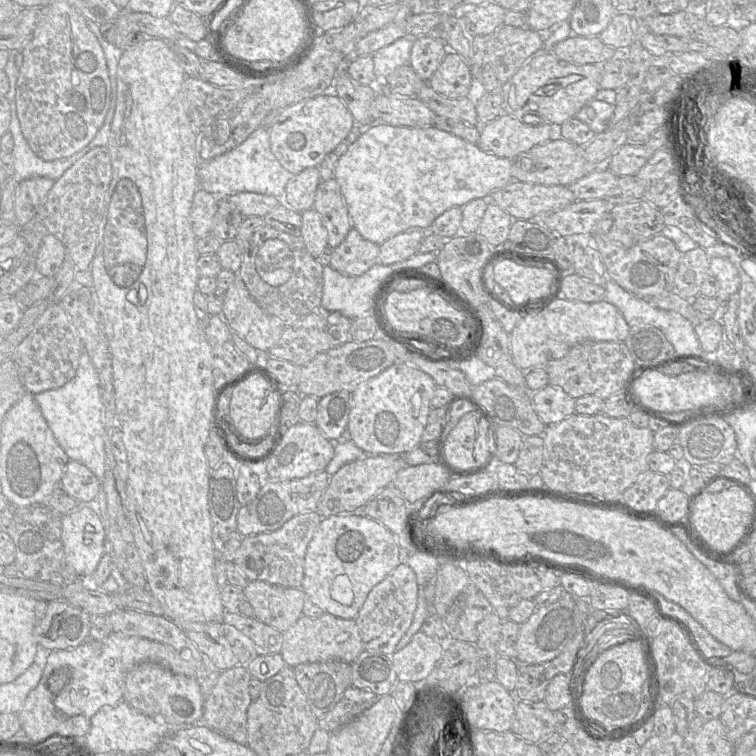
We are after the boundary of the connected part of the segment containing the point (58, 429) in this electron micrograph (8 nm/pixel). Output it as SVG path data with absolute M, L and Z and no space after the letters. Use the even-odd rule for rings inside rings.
M83 350L76 374L68 383L57 389L35 394L34 399L56 441L69 459L88 467L102 482L102 488L97 497L86 505L100 515L106 530L107 503L103 490L106 429L103 422L100 379L87 351Z

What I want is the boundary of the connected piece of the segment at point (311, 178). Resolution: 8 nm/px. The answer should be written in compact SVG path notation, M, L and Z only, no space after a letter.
M318 167L306 168L293 175L288 181L283 198L279 199L280 203L294 211L303 213L313 208L316 191L320 183Z

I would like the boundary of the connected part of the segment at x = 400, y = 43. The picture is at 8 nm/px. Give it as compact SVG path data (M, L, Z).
M411 37L400 38L372 55L377 80L393 70L409 64L414 39Z

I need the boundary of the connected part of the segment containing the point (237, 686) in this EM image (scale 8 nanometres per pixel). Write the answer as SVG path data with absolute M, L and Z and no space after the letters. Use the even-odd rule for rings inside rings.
M246 667L222 671L211 693L204 698L204 725L241 745L247 745L248 742L247 710L252 703L248 688L251 678Z

